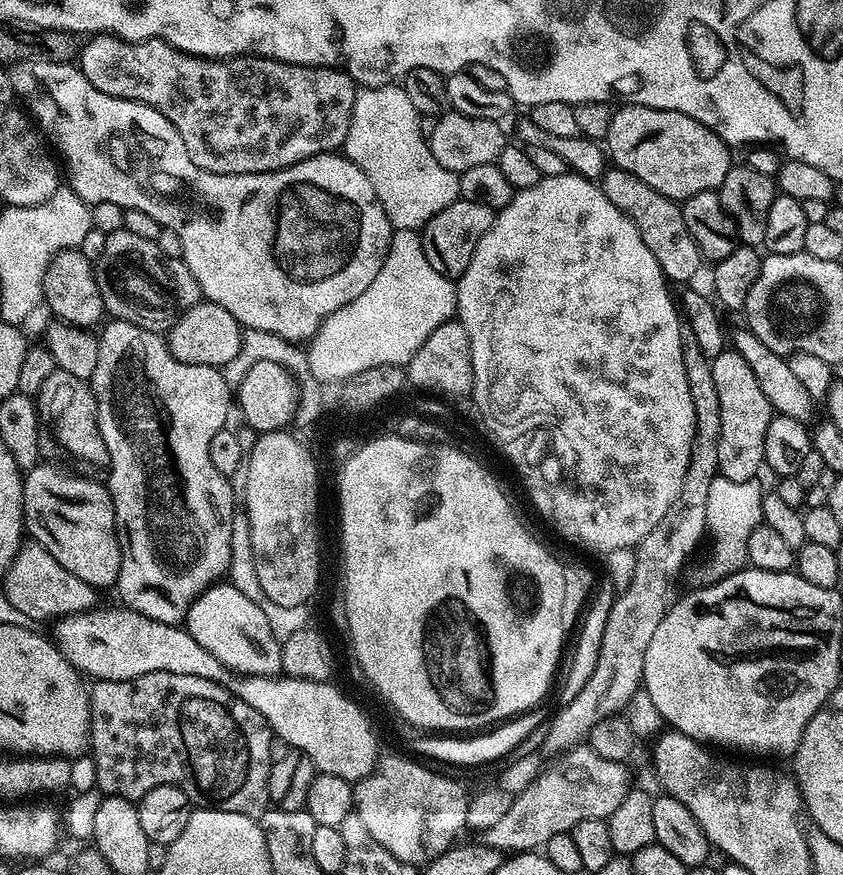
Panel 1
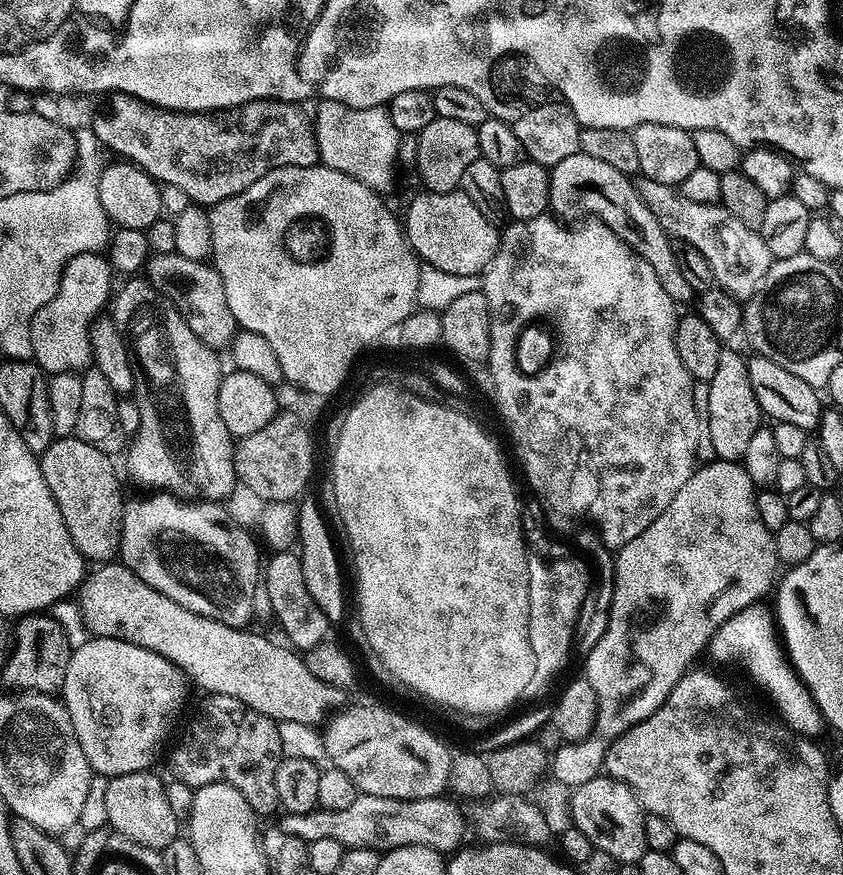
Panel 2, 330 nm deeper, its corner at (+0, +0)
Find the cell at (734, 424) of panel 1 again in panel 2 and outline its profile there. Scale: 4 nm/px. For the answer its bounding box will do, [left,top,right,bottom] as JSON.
[706,346,762,461]

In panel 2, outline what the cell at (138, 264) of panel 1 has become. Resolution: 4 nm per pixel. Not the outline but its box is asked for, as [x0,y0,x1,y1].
[142,251,238,350]

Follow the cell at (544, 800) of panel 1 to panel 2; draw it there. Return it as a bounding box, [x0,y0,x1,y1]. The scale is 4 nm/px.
[280,794,470,854]

